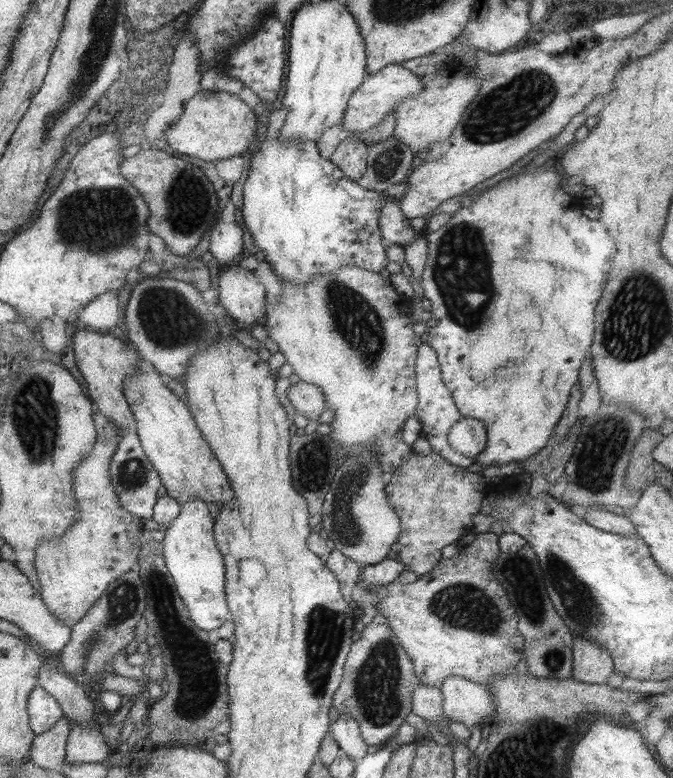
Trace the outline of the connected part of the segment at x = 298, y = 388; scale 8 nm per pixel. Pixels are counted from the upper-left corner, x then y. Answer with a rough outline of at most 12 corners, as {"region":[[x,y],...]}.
{"region":[[304,381],[286,391],[292,406],[316,432],[328,409],[324,391]]}

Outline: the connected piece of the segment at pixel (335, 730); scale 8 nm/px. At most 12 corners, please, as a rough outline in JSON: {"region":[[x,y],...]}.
{"region":[[340,715],[329,730],[344,756],[367,755],[358,721]]}

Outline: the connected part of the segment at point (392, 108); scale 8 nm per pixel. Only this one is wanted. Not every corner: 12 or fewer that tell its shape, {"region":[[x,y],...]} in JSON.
{"region":[[400,64],[367,74],[342,119],[355,134],[424,89]]}

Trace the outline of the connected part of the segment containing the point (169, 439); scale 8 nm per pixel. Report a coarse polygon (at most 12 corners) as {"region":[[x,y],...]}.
{"region":[[156,370],[124,381],[143,451],[180,506],[232,503],[190,408]]}

